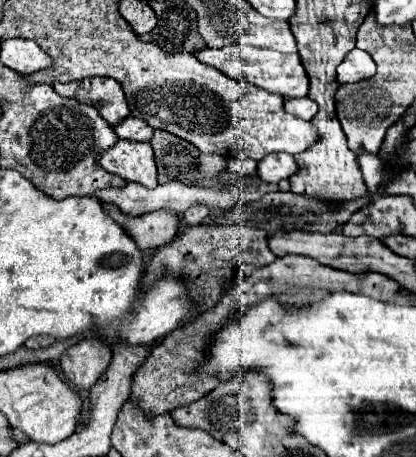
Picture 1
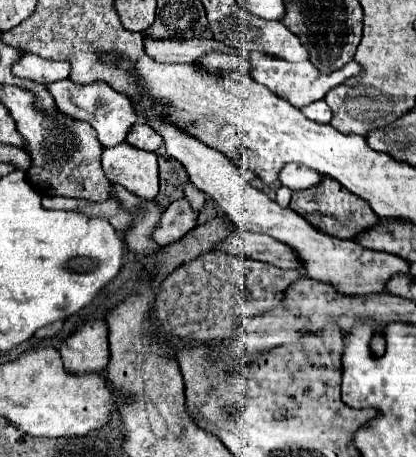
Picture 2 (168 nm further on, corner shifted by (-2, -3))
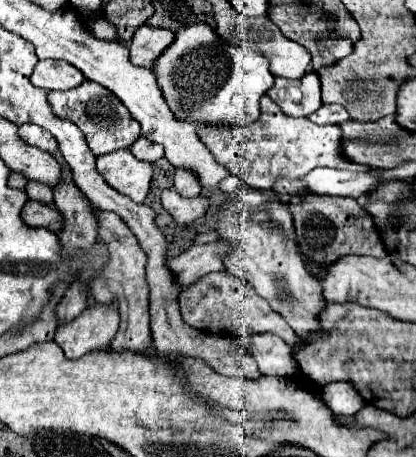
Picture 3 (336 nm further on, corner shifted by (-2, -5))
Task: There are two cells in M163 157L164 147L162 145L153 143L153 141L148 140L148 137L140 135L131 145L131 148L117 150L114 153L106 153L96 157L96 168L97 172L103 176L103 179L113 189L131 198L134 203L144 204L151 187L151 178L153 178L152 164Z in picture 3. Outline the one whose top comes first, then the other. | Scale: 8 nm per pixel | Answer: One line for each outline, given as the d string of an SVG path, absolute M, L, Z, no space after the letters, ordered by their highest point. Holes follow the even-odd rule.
M143 135L136 138L133 145L131 145L130 151L140 161L146 161L146 163L151 164L158 161L159 158L164 157L164 147L157 143L153 143L153 141L148 140L148 137Z
M125 148L96 157L96 168L97 172L113 189L131 198L134 203L144 204L151 187L151 178L153 178L153 165L151 163L140 161L131 153L130 148Z

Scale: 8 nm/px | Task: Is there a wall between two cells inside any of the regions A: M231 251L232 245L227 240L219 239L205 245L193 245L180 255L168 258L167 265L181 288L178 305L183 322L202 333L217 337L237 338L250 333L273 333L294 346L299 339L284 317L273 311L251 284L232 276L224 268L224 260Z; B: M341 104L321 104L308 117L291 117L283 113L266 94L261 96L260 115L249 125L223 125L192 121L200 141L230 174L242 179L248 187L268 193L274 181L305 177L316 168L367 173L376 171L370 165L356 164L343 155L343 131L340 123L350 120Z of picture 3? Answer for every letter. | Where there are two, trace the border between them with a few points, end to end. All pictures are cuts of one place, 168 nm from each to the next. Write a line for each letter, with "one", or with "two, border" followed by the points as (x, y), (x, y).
A: two, border (225, 270), (208, 272), (181, 289)
B: two, border (307, 118), (318, 124), (331, 123), (339, 125)

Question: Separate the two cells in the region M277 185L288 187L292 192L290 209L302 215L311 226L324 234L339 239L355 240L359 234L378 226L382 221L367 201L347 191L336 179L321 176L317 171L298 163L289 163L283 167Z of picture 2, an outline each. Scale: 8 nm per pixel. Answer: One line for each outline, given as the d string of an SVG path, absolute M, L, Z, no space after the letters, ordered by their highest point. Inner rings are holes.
M289 163L279 173L277 185L285 186L291 192L312 189L322 183L322 176L317 171Z
M322 176L322 183L317 187L292 192L290 209L307 219L316 230L345 240L355 240L359 234L378 226L382 221L367 201L347 191L336 179L325 176Z

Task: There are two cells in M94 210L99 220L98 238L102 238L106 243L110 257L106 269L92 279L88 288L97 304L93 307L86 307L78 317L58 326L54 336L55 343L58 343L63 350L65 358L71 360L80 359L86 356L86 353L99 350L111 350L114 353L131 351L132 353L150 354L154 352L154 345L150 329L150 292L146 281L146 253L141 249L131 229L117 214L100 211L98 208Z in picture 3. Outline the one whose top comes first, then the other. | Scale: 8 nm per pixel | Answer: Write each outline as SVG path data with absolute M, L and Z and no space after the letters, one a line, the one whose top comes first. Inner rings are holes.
M94 208L99 220L98 238L106 243L109 261L106 269L92 279L89 293L101 305L114 305L120 316L119 330L110 347L114 353L131 351L132 353L150 354L154 352L150 329L150 292L146 281L146 253L137 242L137 238L117 214Z
M116 304L86 307L78 317L57 327L54 340L66 359L80 359L99 350L108 350L119 330L120 316Z

